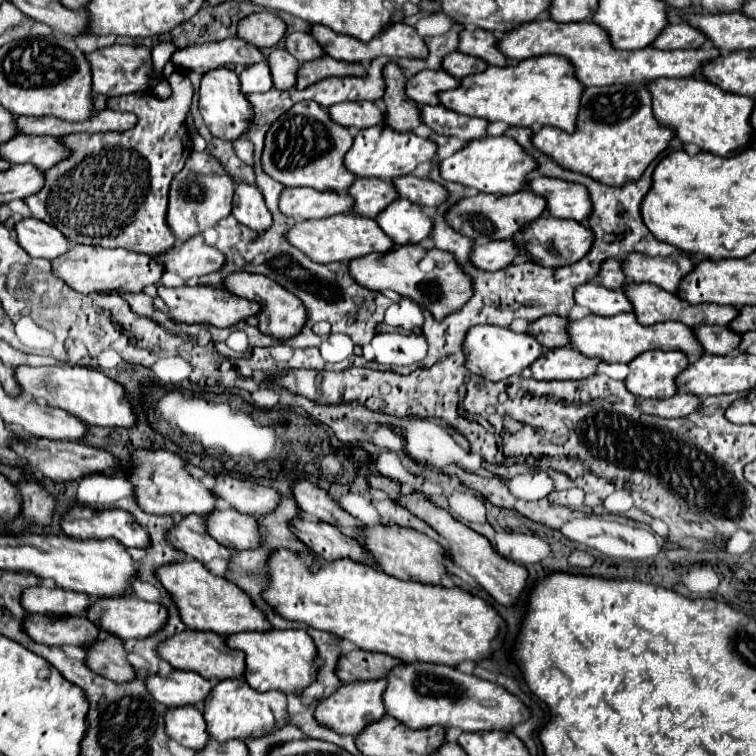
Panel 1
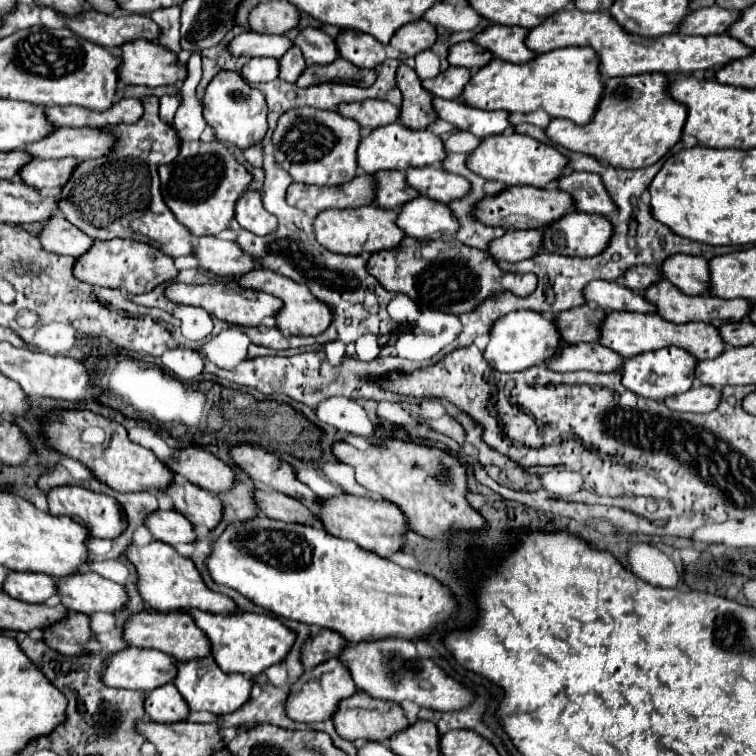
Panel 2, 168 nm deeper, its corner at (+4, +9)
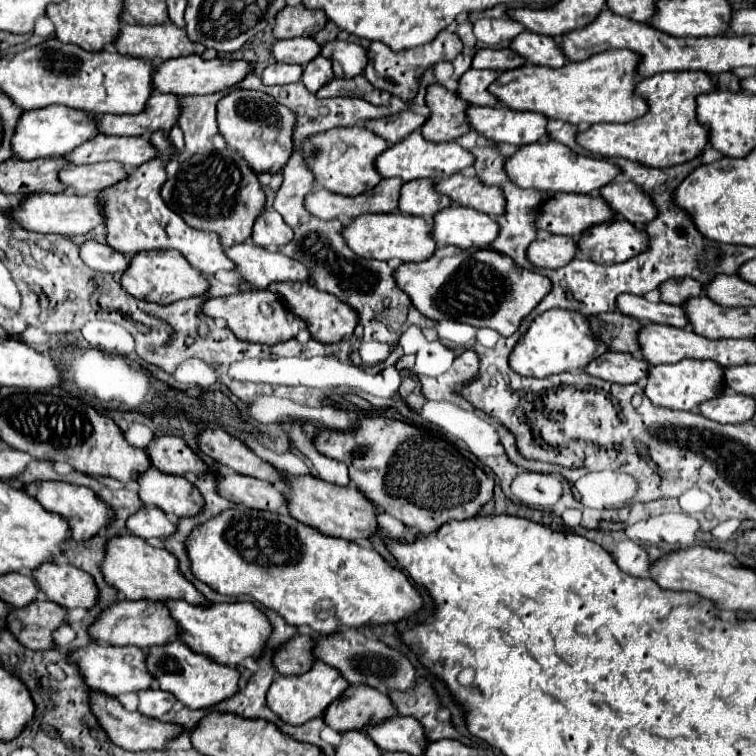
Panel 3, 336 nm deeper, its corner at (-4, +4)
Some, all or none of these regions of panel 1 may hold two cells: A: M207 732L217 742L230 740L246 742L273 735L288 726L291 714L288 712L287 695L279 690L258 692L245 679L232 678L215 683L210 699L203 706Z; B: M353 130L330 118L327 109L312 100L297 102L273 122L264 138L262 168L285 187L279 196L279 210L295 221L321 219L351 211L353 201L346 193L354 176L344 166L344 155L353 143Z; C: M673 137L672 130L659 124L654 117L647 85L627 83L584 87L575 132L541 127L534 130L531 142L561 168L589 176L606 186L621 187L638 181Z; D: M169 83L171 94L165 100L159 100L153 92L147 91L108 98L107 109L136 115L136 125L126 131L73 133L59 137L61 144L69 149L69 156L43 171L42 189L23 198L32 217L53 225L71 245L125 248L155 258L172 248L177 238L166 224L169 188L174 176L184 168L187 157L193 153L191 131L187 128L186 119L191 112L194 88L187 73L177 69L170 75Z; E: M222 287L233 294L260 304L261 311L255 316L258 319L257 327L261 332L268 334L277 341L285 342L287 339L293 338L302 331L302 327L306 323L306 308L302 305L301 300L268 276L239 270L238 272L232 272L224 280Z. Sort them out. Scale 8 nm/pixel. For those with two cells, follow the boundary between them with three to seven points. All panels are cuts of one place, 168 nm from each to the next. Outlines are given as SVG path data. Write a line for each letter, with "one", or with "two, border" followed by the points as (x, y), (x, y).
A: one
B: two, border (285, 187), (309, 186), (318, 190), (344, 193)
C: one
D: one
E: one

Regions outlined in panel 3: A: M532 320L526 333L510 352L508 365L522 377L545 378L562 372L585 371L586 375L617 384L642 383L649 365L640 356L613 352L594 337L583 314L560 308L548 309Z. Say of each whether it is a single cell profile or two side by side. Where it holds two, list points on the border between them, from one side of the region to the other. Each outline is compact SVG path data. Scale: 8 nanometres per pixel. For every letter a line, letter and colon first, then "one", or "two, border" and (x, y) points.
A: two, border (608, 350), (595, 356), (583, 370)

